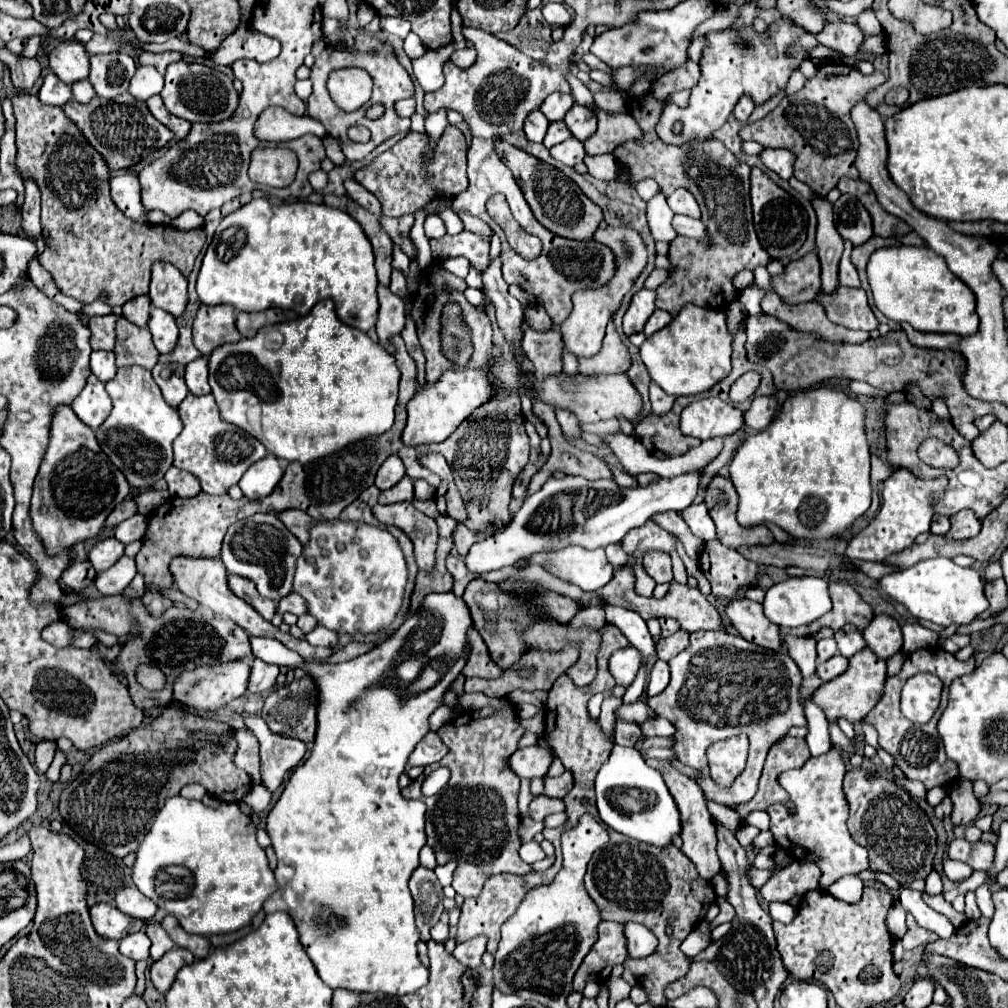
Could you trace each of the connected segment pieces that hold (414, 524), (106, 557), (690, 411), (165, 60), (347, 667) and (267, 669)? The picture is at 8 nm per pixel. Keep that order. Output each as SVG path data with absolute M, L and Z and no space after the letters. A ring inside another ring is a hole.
M404 501L402 505L374 505L374 517L384 525L394 525L402 529L414 543L414 557L418 569L430 571L434 567L434 553L438 541L436 521L414 509L412 503Z
M108 537L108 539L102 539L100 543L96 543L90 553L88 553L88 561L92 563L92 567L96 569L96 573L102 573L106 571L108 567L112 567L120 557L124 555L124 545L114 539L114 537Z
M718 397L698 399L680 415L680 431L700 441L736 433L744 423L744 413Z
M144 51L138 57L140 65L152 65L160 73L164 73L170 63L176 63L180 59L182 59L182 53L176 53L176 51L164 51L164 53L148 53L148 51Z
M452 591L448 593L428 593L424 597L424 607L420 607L410 619L406 619L384 643L378 645L378 649L374 647L372 651L352 659L352 661L346 661L346 663L338 663L338 665L322 665L322 663L304 663L304 671L308 675L314 677L316 685L318 685L318 691L320 691L320 705L318 705L318 731L316 731L316 739L314 739L314 749L310 753L310 757L294 769L294 773L290 775L288 783L286 783L286 789L284 793L280 795L278 803L272 807L272 811L268 813L268 819L266 819L266 831L272 839L272 847L278 855L278 867L276 867L276 883L278 883L278 891L268 897L264 901L264 909L266 913L272 913L272 911L290 911L292 917L294 917L294 923L298 927L298 933L300 933L300 943L304 945L308 957L312 959L320 979L330 987L330 989L348 989L348 991L356 991L356 993L386 993L386 995L406 995L406 993L414 993L418 991L422 985L426 985L426 977L428 977L428 969L420 963L418 959L418 953L416 953L416 943L420 941L420 931L414 923L414 903L412 903L412 897L410 897L410 891L408 891L408 879L410 879L410 873L418 867L418 853L420 849L426 845L426 833L424 833L424 811L426 811L426 805L422 801L408 801L400 795L400 787L398 787L398 777L402 775L404 767L406 767L406 761L408 761L408 755L414 751L416 743L428 733L428 717L434 713L434 709L440 705L442 701L442 693L452 685L452 681L460 675L462 667L466 665L466 647L470 645L468 641L468 629L472 625L472 619L470 619L470 611L468 611L468 605L464 603L462 597L456 597ZM416 629L422 631L422 639L424 643L430 643L432 647L428 647L424 653L416 653L416 655L408 655L404 657L404 645L406 641L416 633ZM434 659L446 659L450 663L448 671L444 673L444 677L428 691L422 691L422 693L416 693L416 695L410 695L410 697L404 697L404 695L398 695L396 693L396 683L400 687L406 687L414 681L404 681L402 677L402 663L410 663L410 665L418 665L418 671L412 669L412 673L416 673L420 677L422 669L424 669L424 663L430 663ZM290 887L296 895L298 895L298 907L296 909L288 909L284 897L282 897L282 891ZM322 909L328 909L330 915L334 917L334 925L330 923L318 923L318 915Z
M254 659L248 691L250 693L262 693L262 691L272 689L276 685L278 673L280 673L280 669L276 665L268 665L268 663L260 661L260 659Z

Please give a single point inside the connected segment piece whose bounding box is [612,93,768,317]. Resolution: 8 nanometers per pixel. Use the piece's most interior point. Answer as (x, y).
(721, 184)

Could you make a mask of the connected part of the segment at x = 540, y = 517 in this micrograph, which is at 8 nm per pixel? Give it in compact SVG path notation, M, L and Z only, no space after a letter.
M692 471L686 475L678 475L672 479L656 479L648 483L646 487L620 487L614 481L588 481L584 477L564 477L564 479L548 479L542 489L534 495L530 495L522 507L516 511L514 521L500 533L486 537L484 541L478 541L470 547L466 555L466 567L472 573L486 573L504 567L504 563L516 563L520 557L530 557L534 553L550 551L550 549L562 549L566 545L582 545L586 549L598 549L606 547L610 543L620 543L628 531L642 527L652 515L662 513L662 511L682 511L688 505L692 505L696 493L698 493L698 483L700 483L700 471Z

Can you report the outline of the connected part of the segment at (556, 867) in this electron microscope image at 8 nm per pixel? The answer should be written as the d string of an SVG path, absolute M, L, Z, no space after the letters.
M548 839L550 843L556 845L556 863L544 871L544 873L530 873L526 877L514 877L514 875L498 875L498 877L490 877L490 881L486 881L482 893L474 899L466 899L464 905L462 905L462 915L460 915L460 921L458 921L458 931L456 931L456 943L462 943L462 941L468 941L476 935L484 935L488 937L488 943L486 943L486 951L488 953L496 953L498 949L498 941L500 941L500 927L506 923L506 919L510 915L514 915L514 911L518 909L518 905L522 903L522 899L526 897L526 893L540 885L540 883L552 883L554 875L560 871L560 865L562 865L562 857L560 857L560 839Z

